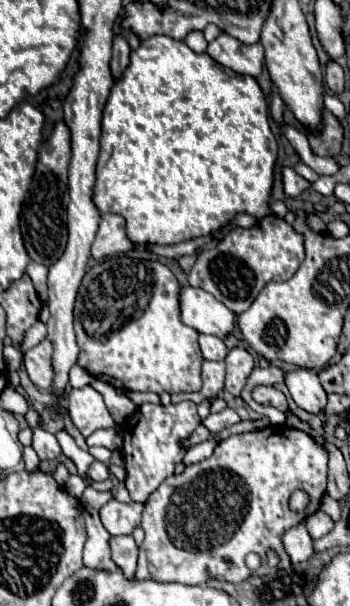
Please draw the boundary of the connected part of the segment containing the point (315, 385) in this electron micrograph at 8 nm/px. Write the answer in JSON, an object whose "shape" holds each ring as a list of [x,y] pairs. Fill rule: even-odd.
{"shape":[[[297,368],[285,372],[285,384],[297,406],[311,414],[319,414],[327,404],[327,394],[313,370]]]}

